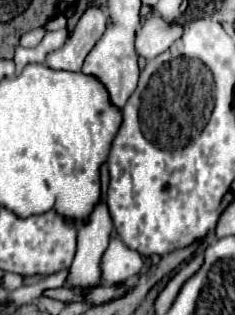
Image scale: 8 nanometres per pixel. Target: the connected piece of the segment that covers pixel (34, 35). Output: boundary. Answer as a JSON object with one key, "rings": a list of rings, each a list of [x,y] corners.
{"rings":[[[35,28],[35,30],[29,30],[29,32],[25,32],[25,34],[21,36],[21,46],[31,48],[31,46],[39,44],[43,36],[45,36],[45,28]]]}

